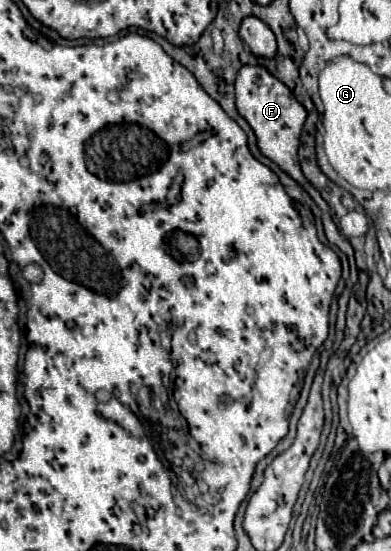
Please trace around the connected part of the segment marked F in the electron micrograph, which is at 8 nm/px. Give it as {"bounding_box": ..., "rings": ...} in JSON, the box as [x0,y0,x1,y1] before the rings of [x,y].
{"bounding_box":[235,65,355,267],"rings":[[[243,65],[243,69],[239,69],[237,79],[235,79],[235,95],[237,95],[237,111],[241,117],[245,117],[245,121],[251,125],[251,129],[257,135],[257,145],[261,149],[261,153],[265,157],[269,157],[273,163],[277,163],[285,173],[289,173],[311,197],[313,201],[319,205],[319,209],[323,211],[323,227],[325,227],[325,235],[327,239],[337,245],[347,257],[349,263],[355,267],[355,257],[353,257],[353,247],[351,243],[339,233],[337,225],[331,219],[331,211],[329,205],[323,201],[323,197],[319,195],[319,191],[305,179],[299,161],[297,161],[297,149],[299,149],[299,135],[303,129],[303,123],[307,119],[307,111],[305,107],[293,97],[291,89],[281,83],[275,75],[271,75],[263,65]]]}

